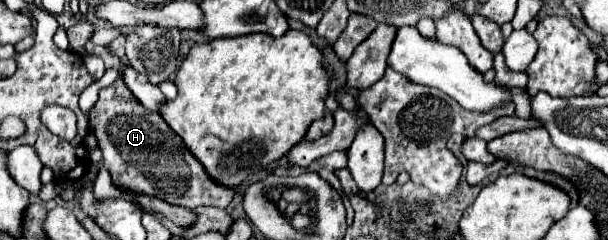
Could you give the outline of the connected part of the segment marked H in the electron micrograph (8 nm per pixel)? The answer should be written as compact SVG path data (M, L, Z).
M122 78L100 90L98 102L90 110L90 126L100 142L102 164L120 190L130 194L142 192L142 196L154 196L190 210L196 206L226 208L230 204L234 190L214 184L202 164L198 164L194 154L182 144L182 138L172 132L160 114L142 108Z

